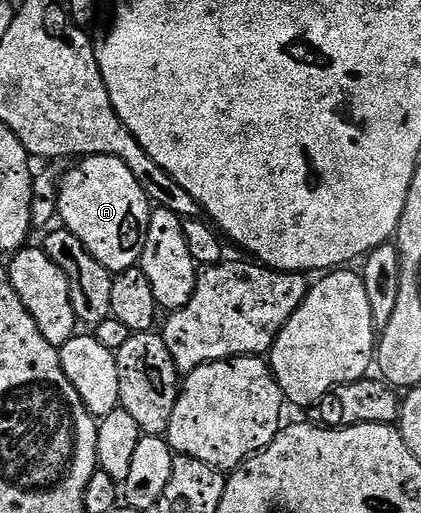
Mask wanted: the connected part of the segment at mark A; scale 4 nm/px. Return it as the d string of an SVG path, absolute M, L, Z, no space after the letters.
M88 156L77 161L78 164L62 180L58 188L58 216L61 227L67 228L112 274L117 274L135 267L141 261L144 242L148 234L148 222L152 205L146 192L140 186L136 174L128 170L128 166L115 156Z

